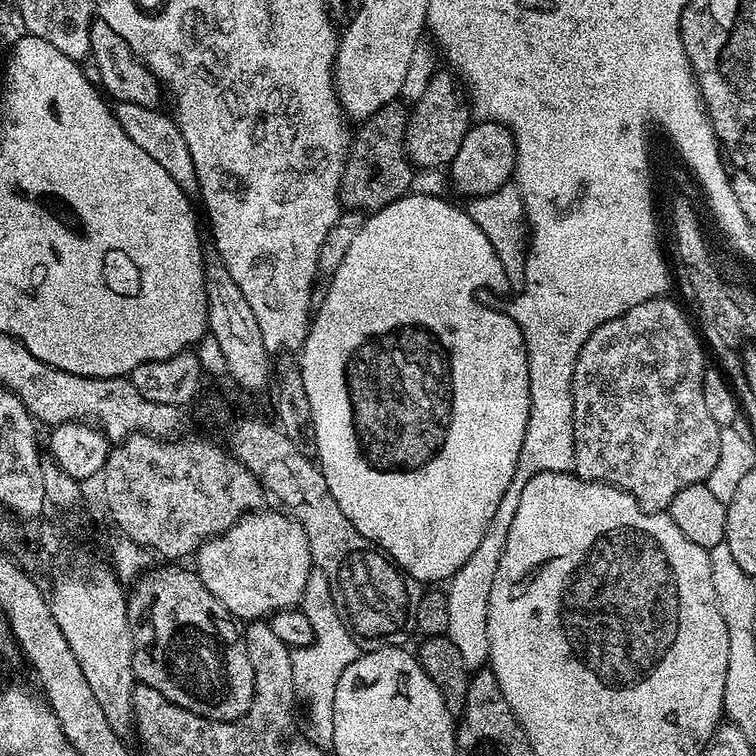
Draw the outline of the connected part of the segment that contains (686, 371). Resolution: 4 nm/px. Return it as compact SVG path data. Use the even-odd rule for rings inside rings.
M657 298L638 302L638 306L626 310L626 314L596 327L593 332L588 334L586 342L580 347L572 375L574 458L576 459L574 471L576 475L583 480L598 480L601 484L612 484L616 488L621 488L635 498L643 512L665 511L672 505L672 499L674 494L678 494L678 490L686 490L686 486L705 483L710 470L714 470L714 465L718 462L718 446L720 445L721 427L714 422L709 411L706 410L703 398L703 376L706 369L706 362L704 362L705 345L702 340L702 345L700 345L700 340L696 337L696 332L692 329L687 314L674 301L668 299Z

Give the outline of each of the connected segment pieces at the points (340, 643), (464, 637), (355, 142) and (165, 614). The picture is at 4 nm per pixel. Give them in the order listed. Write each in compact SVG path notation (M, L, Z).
M313 567L310 578L306 578L302 610L306 614L306 618L310 618L314 638L305 648L298 648L292 652L293 682L296 684L297 697L300 697L303 703L304 700L308 703L308 720L312 723L313 730L316 731L315 743L328 750L331 749L334 738L334 690L338 690L338 678L342 678L342 670L346 670L346 666L350 666L350 662L354 662L357 656L361 655L362 648L356 637L352 635L352 631L344 624L344 617L338 614L330 590L330 582L321 568Z
M516 468L510 486L506 486L506 494L502 494L502 502L498 502L498 510L494 510L494 518L490 518L490 526L486 526L486 534L482 534L482 542L466 558L466 562L447 581L446 591L450 606L450 626L446 635L465 654L483 653L488 647L486 634L486 614L490 602L490 586L494 574L498 570L498 562L502 558L502 550L506 546L506 534L510 534L510 522L514 522L514 513L518 511L518 498L522 494L522 486L530 482L530 477L522 476Z
M394 99L355 129L340 172L340 203L345 209L361 208L364 214L371 214L409 195L414 165L404 150L408 113L409 109L399 99Z
M159 566L149 568L139 580L135 581L135 584L127 593L128 621L132 631L132 673L136 675L137 681L144 688L158 690L158 693L164 695L170 702L174 702L191 712L196 712L199 716L205 716L211 720L241 720L246 714L246 710L250 710L256 694L255 674L257 670L252 665L249 641L246 639L236 617L226 610L226 606L222 606L222 602L218 602L218 598L214 598L214 594L210 594L210 590L206 590L206 586L200 581L200 577L196 575L191 567L168 567L172 568L159 568Z

